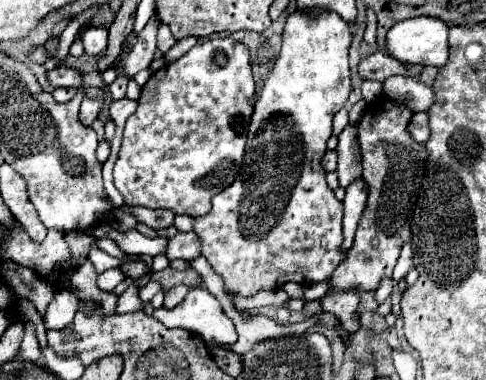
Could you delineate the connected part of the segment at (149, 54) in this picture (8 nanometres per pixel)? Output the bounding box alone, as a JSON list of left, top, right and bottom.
[115,16,159,78]

